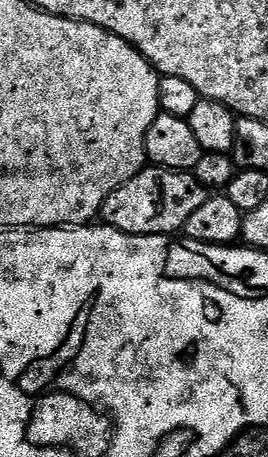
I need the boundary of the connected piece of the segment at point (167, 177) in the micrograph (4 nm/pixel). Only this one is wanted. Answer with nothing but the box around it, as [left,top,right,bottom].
[102,166,209,236]

